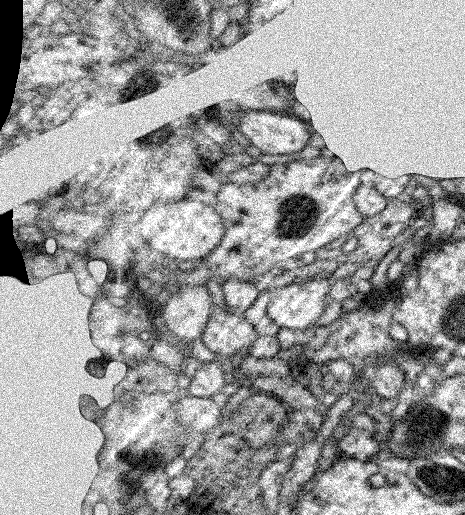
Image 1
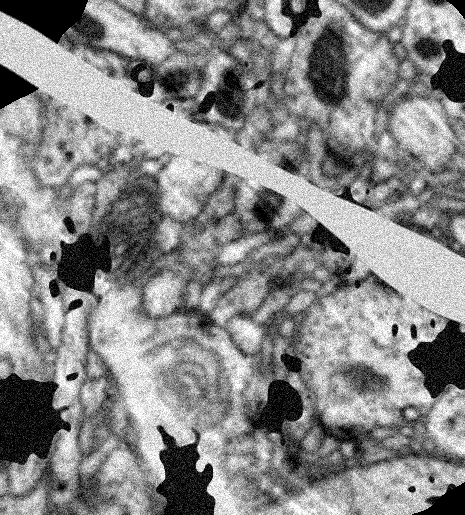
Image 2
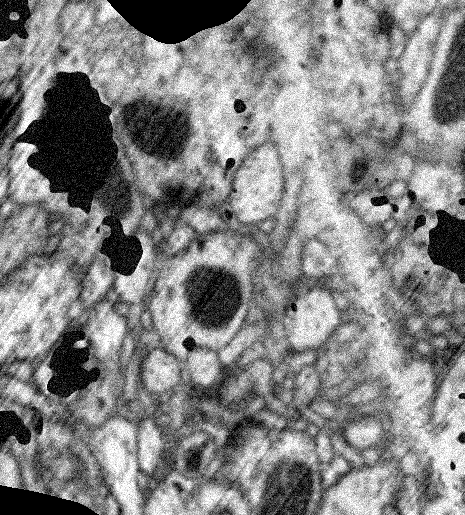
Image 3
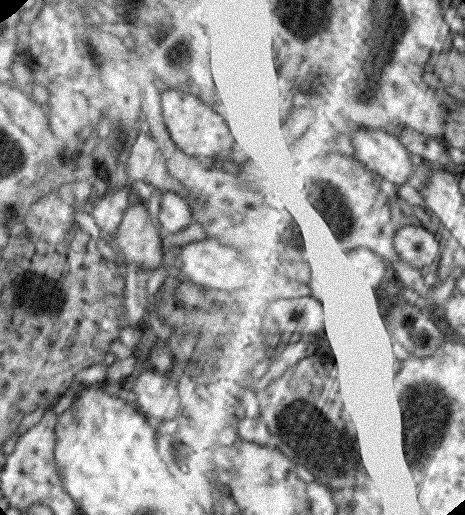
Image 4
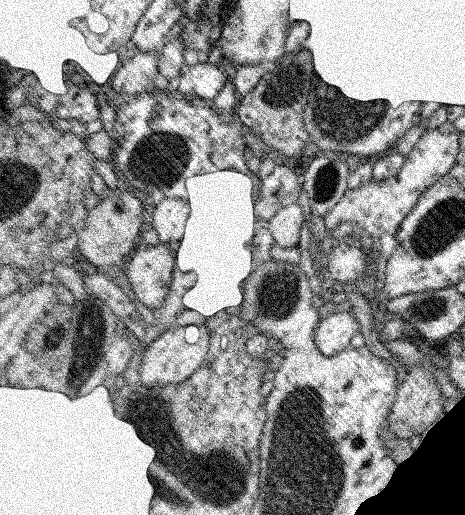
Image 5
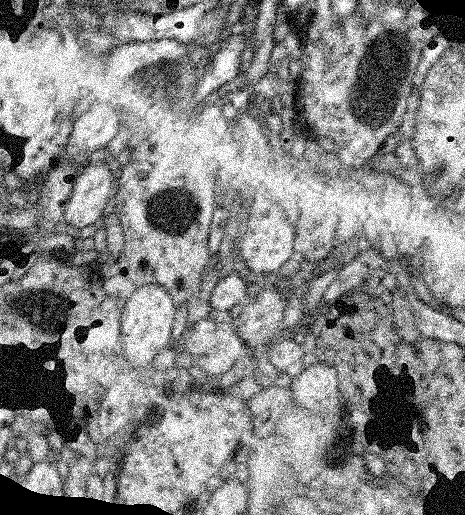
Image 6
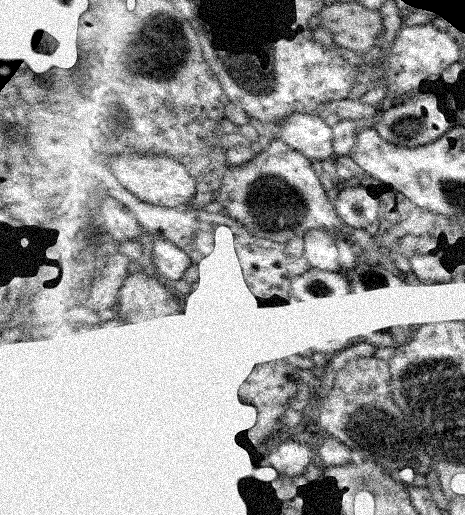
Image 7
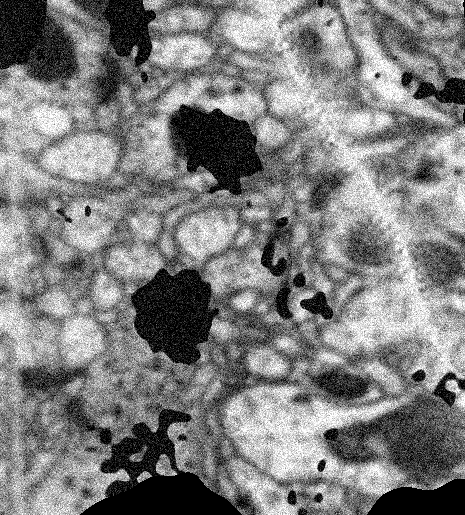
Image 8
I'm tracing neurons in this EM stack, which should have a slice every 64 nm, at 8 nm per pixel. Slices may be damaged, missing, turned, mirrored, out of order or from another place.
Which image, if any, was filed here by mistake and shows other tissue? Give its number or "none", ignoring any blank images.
2

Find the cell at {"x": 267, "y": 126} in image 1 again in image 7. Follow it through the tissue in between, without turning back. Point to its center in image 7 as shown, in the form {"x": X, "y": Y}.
{"x": 309, "y": 135}

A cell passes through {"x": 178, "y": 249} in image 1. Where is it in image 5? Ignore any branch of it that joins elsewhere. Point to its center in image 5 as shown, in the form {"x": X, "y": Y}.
{"x": 173, "y": 356}

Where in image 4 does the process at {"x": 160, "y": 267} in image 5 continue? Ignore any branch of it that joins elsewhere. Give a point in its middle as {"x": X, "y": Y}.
{"x": 174, "y": 214}

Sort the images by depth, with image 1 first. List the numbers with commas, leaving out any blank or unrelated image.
1, 6, 8, 3, 4, 7, 5

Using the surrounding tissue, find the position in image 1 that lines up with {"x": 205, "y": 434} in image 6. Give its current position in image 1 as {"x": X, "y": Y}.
{"x": 104, "y": 326}

